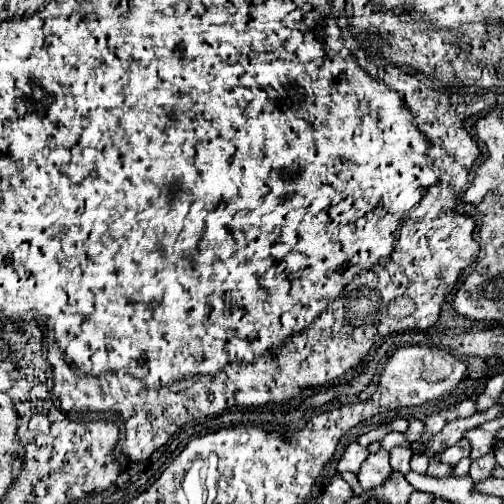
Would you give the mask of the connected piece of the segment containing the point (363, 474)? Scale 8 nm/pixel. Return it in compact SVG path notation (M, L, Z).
M380 449L378 453L370 455L362 463L362 467L358 471L358 481L360 481L360 485L362 485L364 491L370 491L370 489L376 489L376 487L384 485L390 475L392 475L390 455Z

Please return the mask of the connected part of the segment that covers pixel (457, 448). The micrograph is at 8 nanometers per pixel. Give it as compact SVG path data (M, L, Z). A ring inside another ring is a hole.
M460 439L456 445L452 445L448 451L440 453L440 463L446 463L446 465L456 465L460 459L468 457L470 455L470 441L468 439Z

